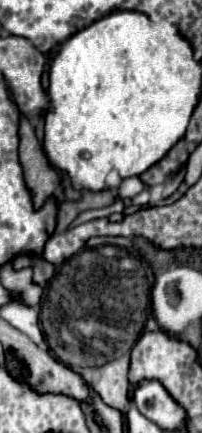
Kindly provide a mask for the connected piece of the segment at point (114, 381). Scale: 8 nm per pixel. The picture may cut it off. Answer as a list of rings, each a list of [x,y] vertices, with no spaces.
[[[120,357],[118,361],[110,361],[98,369],[86,369],[80,377],[106,401],[106,405],[126,411],[128,407],[128,363],[130,357]]]

